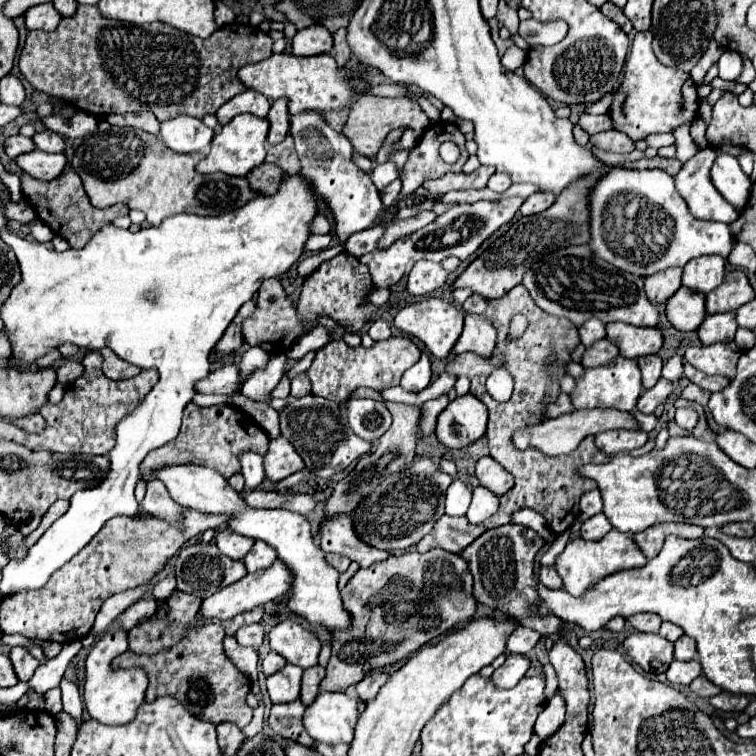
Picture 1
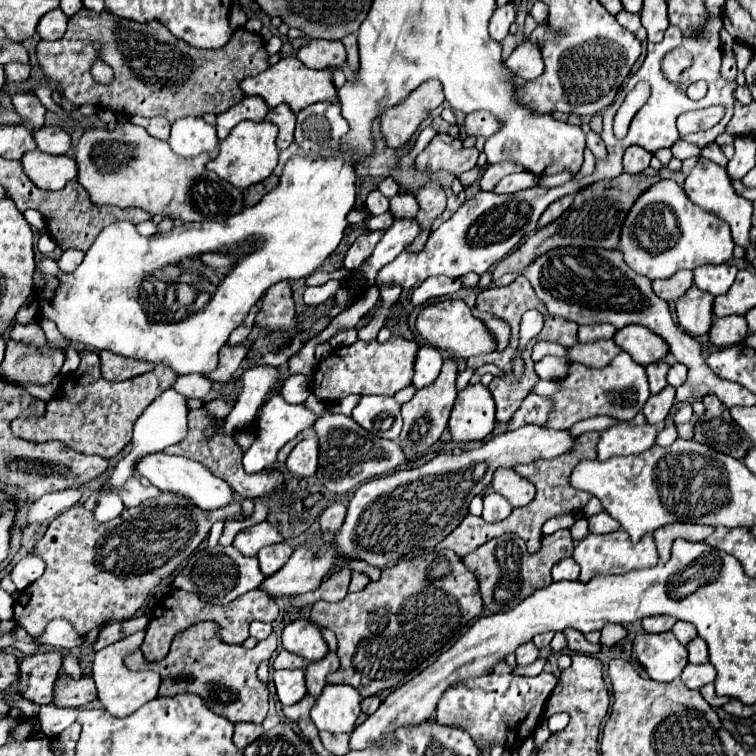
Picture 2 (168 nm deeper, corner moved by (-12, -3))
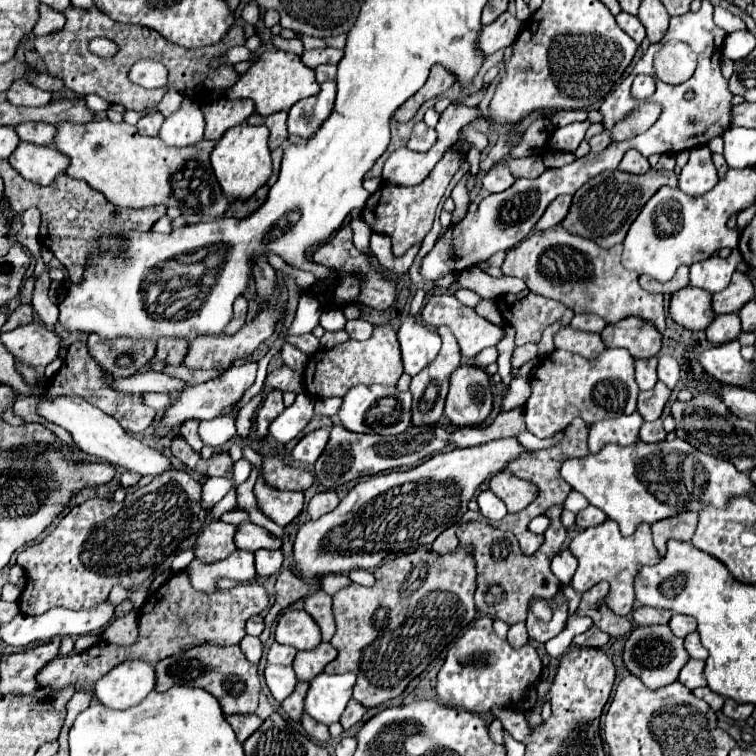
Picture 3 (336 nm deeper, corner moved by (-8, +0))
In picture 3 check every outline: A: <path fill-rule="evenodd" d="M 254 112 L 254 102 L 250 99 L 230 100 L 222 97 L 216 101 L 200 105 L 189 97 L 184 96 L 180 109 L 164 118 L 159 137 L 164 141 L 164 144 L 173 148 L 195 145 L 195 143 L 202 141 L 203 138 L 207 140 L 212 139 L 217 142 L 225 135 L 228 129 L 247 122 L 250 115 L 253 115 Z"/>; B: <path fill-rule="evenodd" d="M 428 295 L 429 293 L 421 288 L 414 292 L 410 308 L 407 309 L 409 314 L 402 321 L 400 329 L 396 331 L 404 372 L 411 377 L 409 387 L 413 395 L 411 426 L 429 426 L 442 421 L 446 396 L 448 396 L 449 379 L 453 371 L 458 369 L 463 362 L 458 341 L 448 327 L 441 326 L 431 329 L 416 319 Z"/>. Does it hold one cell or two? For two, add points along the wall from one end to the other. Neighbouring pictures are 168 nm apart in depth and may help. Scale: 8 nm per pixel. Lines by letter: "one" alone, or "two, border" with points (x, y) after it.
A: two, border (200, 105), (204, 121), (203, 137)
B: two, border (436, 329), (441, 339), (439, 350), (430, 362), (411, 378)

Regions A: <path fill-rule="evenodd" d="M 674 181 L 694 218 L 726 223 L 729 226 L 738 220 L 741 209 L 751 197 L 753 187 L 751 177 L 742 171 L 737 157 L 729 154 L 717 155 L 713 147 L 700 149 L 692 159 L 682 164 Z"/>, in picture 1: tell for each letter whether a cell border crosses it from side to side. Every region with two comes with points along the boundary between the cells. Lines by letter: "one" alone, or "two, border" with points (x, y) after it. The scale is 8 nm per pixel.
A: two, border (717, 155), (710, 168), (711, 182), (739, 211)

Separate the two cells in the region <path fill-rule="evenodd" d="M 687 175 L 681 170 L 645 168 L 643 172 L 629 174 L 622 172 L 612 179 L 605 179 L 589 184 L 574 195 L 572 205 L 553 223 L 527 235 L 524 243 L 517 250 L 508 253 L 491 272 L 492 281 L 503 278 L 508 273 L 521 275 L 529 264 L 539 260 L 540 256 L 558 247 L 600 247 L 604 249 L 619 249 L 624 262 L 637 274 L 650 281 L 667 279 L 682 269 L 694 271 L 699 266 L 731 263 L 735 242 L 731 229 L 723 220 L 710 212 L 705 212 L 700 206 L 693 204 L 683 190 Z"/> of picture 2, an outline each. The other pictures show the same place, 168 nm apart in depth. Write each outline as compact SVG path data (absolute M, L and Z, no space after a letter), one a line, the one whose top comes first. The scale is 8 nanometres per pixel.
M649 167L636 174L622 172L615 178L589 184L575 193L572 205L568 207L567 211L563 212L563 215L556 218L553 223L538 227L536 231L528 234L524 243L519 245L517 250L508 253L503 260L497 262L493 272L491 272L492 281L499 280L508 273L521 275L525 272L525 269L528 269L529 264L558 247L617 248L622 224L636 198L658 180L671 179L678 185L683 185L686 177L687 175L682 173L682 169L669 170L668 167L662 169Z
M663 179L642 192L628 210L617 249L628 267L654 281L667 279L682 269L694 271L708 264L731 263L734 246L728 224L693 204L683 190L683 185Z

